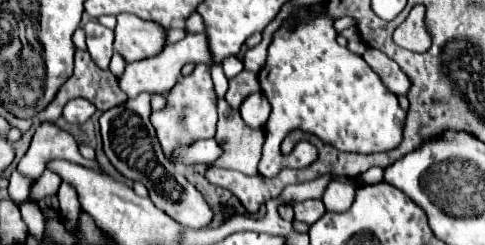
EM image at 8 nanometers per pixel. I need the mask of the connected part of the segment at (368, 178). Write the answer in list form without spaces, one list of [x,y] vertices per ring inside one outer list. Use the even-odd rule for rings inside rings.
[[[370,168],[362,176],[358,176],[358,182],[360,184],[378,184],[378,182],[382,182],[382,174],[384,174],[382,168]]]

